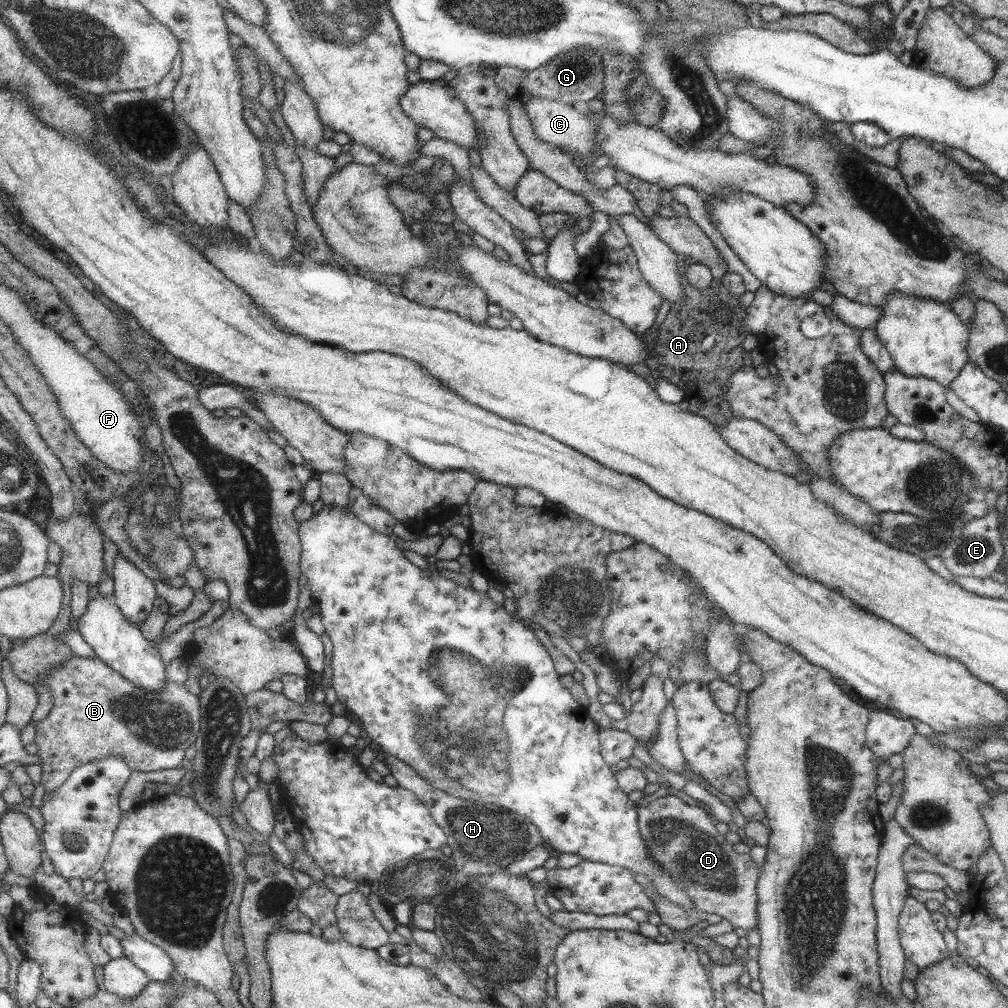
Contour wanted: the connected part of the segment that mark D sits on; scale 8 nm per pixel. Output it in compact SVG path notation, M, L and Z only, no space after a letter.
M670 794L645 807L638 807L638 826L650 857L672 876L674 883L694 902L693 906L699 911L725 918L732 928L752 929L756 926L755 889L760 870L748 854L737 854L733 850L715 829L714 822L701 807L687 805Z

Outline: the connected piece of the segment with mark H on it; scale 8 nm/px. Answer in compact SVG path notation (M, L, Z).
M374 747L376 760L387 765L389 774L397 781L397 786L412 791L426 807L437 826L447 835L446 845L452 850L450 857L460 877L483 875L505 869L509 863L519 860L534 846L542 845L537 828L522 816L495 804L475 804L475 801L449 796L442 790L426 784L411 768L397 757Z

